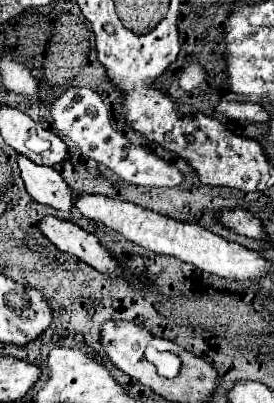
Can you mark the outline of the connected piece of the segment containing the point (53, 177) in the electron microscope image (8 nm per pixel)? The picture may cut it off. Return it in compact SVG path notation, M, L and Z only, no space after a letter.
M19 154L17 160L19 160L19 168L21 168L21 178L33 200L37 200L41 204L49 204L59 210L73 208L73 192L55 168L39 166L23 154Z

